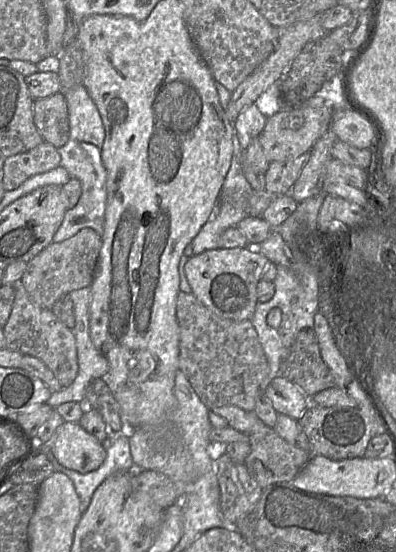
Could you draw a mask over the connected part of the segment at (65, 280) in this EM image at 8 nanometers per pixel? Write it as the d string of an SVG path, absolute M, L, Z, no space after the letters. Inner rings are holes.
M90 228L80 230L75 236L63 242L51 243L27 263L19 285L26 290L33 302L51 310L61 296L91 286L101 246L101 236Z

